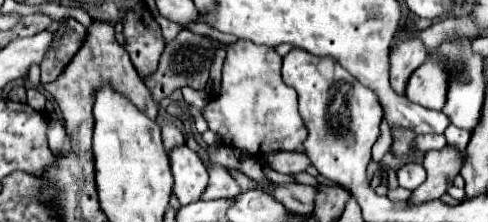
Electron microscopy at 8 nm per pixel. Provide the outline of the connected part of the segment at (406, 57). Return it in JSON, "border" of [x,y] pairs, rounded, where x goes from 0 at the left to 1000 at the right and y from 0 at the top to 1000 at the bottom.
{"border":[[[832,104],[824,122],[824,140],[832,140],[836,158],[811,176],[803,203],[803,230],[799,230],[799,383],[820,428],[828,428],[832,356],[877,257],[873,212],[865,212],[865,176],[848,167],[848,149],[852,149],[848,113]]]}

